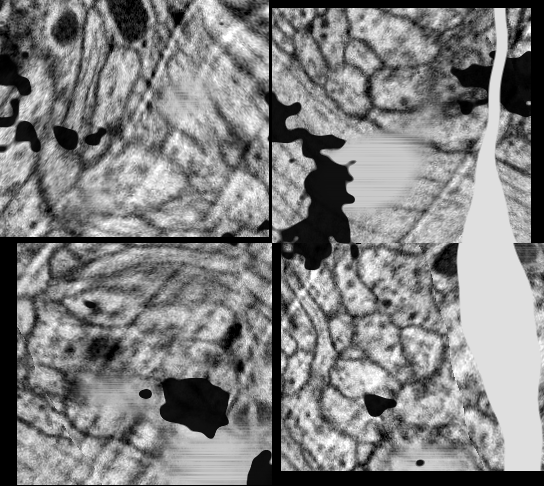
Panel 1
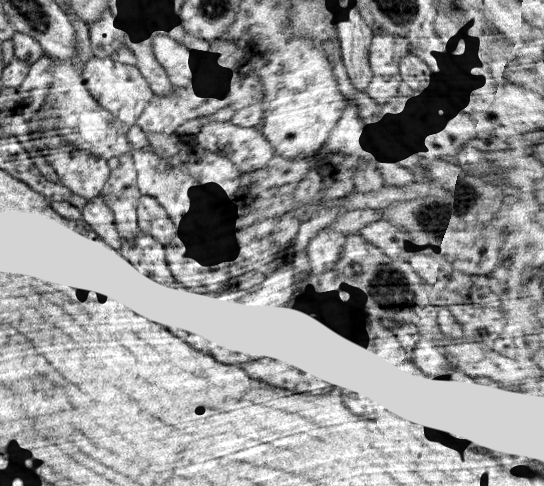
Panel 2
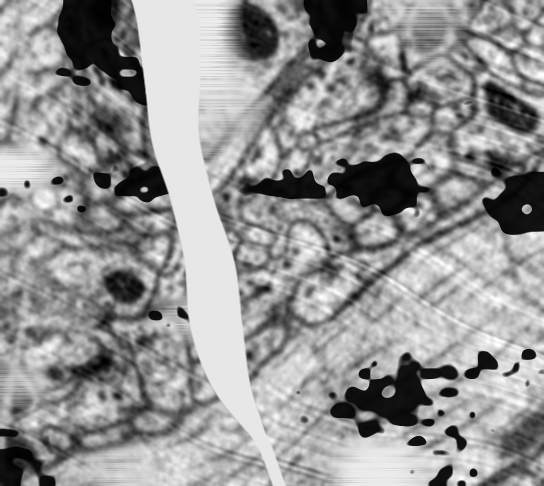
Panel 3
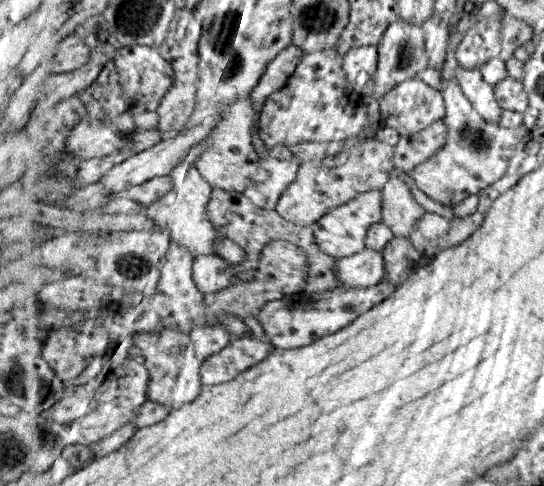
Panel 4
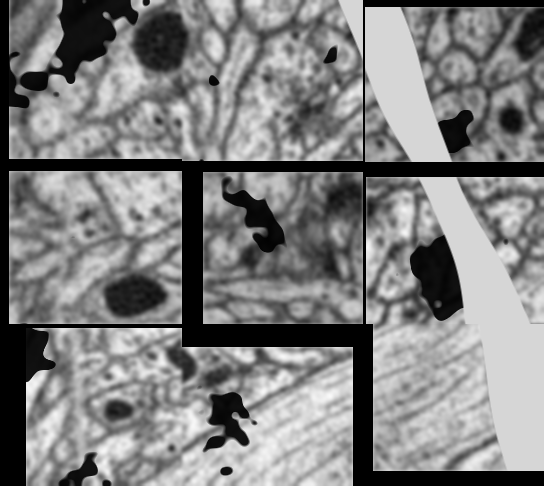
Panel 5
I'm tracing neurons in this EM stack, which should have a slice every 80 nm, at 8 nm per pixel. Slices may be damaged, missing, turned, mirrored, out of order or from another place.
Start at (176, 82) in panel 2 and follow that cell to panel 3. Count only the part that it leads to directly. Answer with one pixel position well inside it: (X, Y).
(387, 47)

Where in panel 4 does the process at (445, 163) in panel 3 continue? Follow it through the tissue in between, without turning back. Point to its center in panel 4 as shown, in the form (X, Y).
(400, 209)

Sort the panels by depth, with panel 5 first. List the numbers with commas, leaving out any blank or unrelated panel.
5, 2, 1, 4, 3

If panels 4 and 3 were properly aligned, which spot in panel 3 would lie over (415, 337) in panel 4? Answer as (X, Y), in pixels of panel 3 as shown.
(417, 312)

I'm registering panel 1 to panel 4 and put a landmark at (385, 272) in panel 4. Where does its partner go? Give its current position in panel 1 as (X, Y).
(363, 92)

